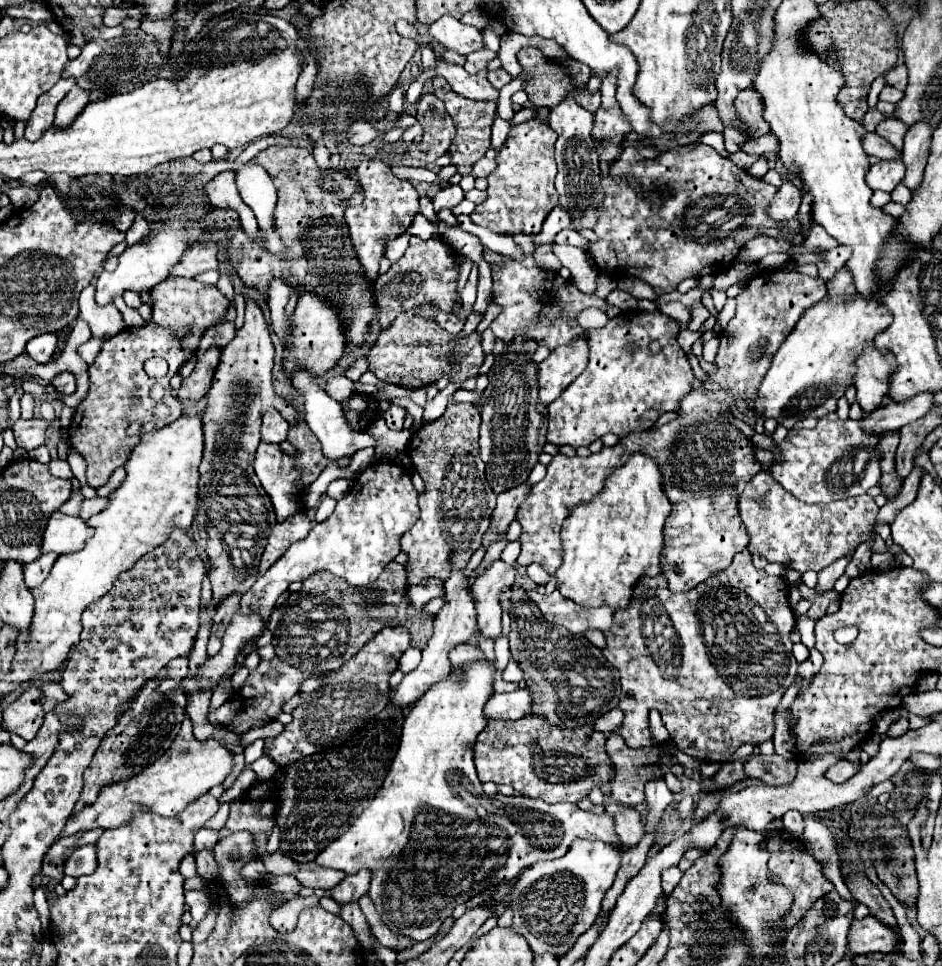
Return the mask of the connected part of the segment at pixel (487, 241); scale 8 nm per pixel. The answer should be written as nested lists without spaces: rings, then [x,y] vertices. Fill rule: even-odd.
[[[459,215],[457,221],[459,221],[459,227],[461,227],[463,231],[469,231],[469,233],[477,235],[487,249],[491,249],[491,251],[495,251],[495,253],[499,253],[499,255],[505,255],[505,257],[509,257],[509,259],[523,259],[523,257],[525,257],[523,251],[513,243],[513,237],[511,237],[511,235],[499,235],[499,233],[495,233],[495,231],[487,231],[485,227],[475,225],[475,223],[469,219],[469,215]]]

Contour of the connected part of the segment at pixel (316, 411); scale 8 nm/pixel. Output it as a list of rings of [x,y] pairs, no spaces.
[[[295,371],[295,375],[293,375],[293,387],[305,399],[305,421],[311,427],[311,431],[317,435],[317,439],[319,439],[319,443],[323,447],[323,455],[327,459],[339,461],[343,457],[351,457],[355,451],[359,451],[363,447],[375,445],[375,439],[371,435],[367,435],[365,431],[359,431],[359,433],[351,431],[351,425],[347,423],[341,405],[335,399],[331,399],[307,371]]]

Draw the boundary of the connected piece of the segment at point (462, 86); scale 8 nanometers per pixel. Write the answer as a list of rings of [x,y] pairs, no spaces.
[[[435,53],[437,65],[433,69],[427,69],[423,73],[423,79],[433,79],[433,77],[443,77],[449,81],[451,89],[467,99],[477,99],[477,101],[497,101],[499,91],[491,87],[487,81],[487,71],[481,71],[477,75],[469,75],[461,65],[447,63],[441,53]]]

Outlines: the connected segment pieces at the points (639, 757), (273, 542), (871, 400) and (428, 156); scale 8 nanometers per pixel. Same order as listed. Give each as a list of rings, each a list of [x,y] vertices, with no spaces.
[[[611,733],[611,737],[607,739],[605,743],[605,749],[607,753],[611,755],[611,761],[615,763],[615,779],[611,781],[611,797],[623,805],[629,805],[629,807],[637,807],[641,801],[643,801],[643,787],[647,781],[651,779],[659,779],[663,777],[669,769],[671,769],[671,763],[669,759],[673,757],[669,753],[669,749],[665,745],[655,745],[653,747],[643,747],[643,749],[629,749],[621,735],[615,735]]]
[[[303,511],[287,521],[283,521],[283,523],[277,523],[269,535],[269,543],[267,543],[265,553],[261,557],[259,573],[263,575],[287,551],[287,547],[291,547],[291,543],[305,539],[312,526],[312,522],[305,517]]]
[[[867,347],[857,359],[857,403],[869,415],[883,405],[883,397],[889,393],[889,381],[895,373],[895,356],[881,355],[875,347]]]
[[[434,93],[419,97],[415,117],[417,117],[419,125],[423,127],[423,139],[421,139],[421,143],[407,145],[405,153],[419,161],[433,163],[437,157],[441,157],[449,149],[449,145],[455,137],[453,121],[445,113],[443,103]]]

